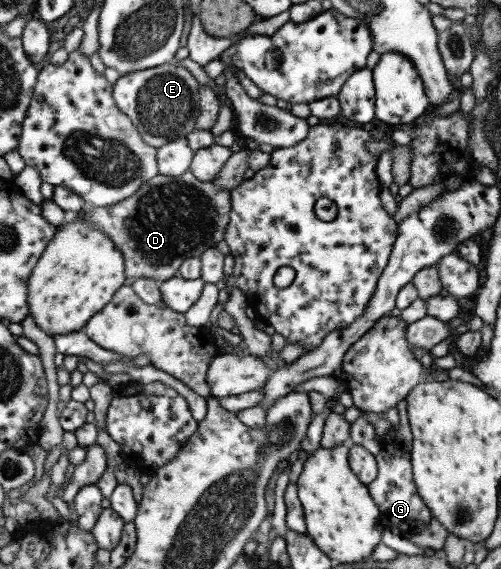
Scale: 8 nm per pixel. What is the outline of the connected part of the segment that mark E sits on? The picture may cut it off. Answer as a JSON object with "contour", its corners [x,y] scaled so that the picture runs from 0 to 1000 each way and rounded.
{"contour":[[[329,111],[238,132],[224,148],[224,174],[230,186],[259,207],[281,246],[293,257],[317,260],[331,248],[367,243],[387,228],[397,197],[397,153],[363,114]]]}

